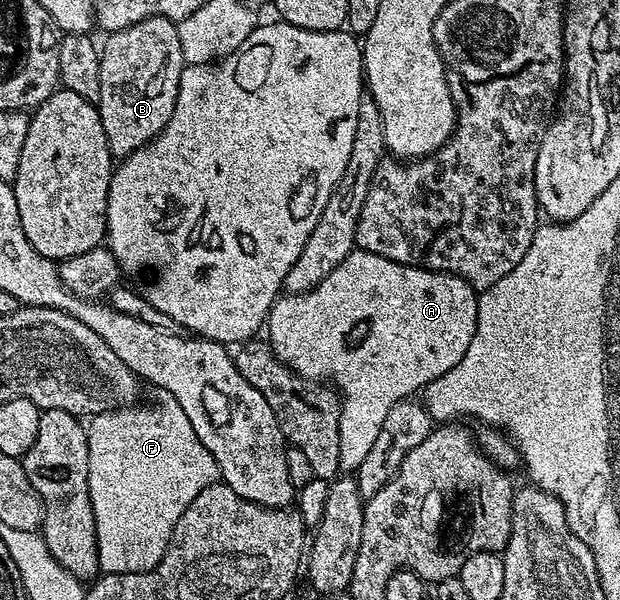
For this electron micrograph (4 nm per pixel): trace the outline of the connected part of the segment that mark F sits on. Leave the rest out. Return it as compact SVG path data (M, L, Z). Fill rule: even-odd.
M164 400L164 405L132 403L122 409L97 413L86 422L89 443L89 499L93 503L93 519L97 535L99 568L106 573L149 572L165 555L171 542L177 519L185 515L185 507L205 491L205 487L220 480L219 468L205 451L205 443L197 439L189 415L181 411L176 401Z

